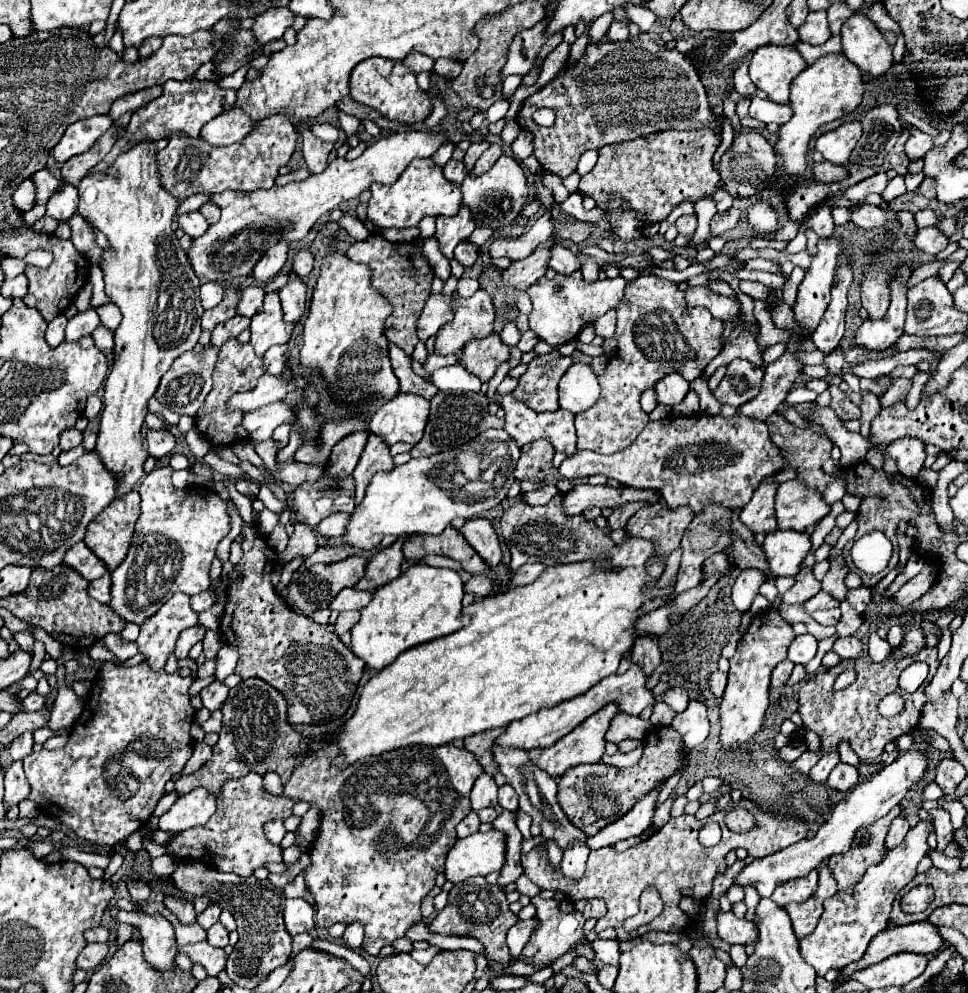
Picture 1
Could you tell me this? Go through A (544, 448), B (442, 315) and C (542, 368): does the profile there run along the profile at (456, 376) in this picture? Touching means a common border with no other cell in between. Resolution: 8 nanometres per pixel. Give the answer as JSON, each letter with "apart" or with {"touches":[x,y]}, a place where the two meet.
{"A":"apart","B":"apart","C":"apart"}

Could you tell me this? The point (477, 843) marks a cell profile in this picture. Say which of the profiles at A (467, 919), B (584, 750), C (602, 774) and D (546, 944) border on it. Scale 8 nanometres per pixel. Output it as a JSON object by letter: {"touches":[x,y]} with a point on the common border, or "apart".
{"A":{"touches":[469,878]},"B":"apart","C":"apart","D":"apart"}

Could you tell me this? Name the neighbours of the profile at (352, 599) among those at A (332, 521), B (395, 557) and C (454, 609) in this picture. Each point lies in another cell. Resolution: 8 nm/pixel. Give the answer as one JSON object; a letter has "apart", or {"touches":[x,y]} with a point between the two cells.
{"A":"apart","B":{"touches":[362,590]},"C":{"touches":[369,602]}}

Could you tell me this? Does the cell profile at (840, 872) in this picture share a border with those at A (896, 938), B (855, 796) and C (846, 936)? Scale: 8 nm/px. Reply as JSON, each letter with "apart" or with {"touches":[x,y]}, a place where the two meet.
{"A":"apart","B":{"touches":[862,827]},"C":{"touches":[864,873]}}

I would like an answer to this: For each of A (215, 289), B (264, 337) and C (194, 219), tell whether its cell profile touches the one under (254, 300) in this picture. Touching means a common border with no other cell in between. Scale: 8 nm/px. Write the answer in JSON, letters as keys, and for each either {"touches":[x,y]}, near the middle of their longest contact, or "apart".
{"A":"apart","B":{"touches":[261,306]},"C":"apart"}

